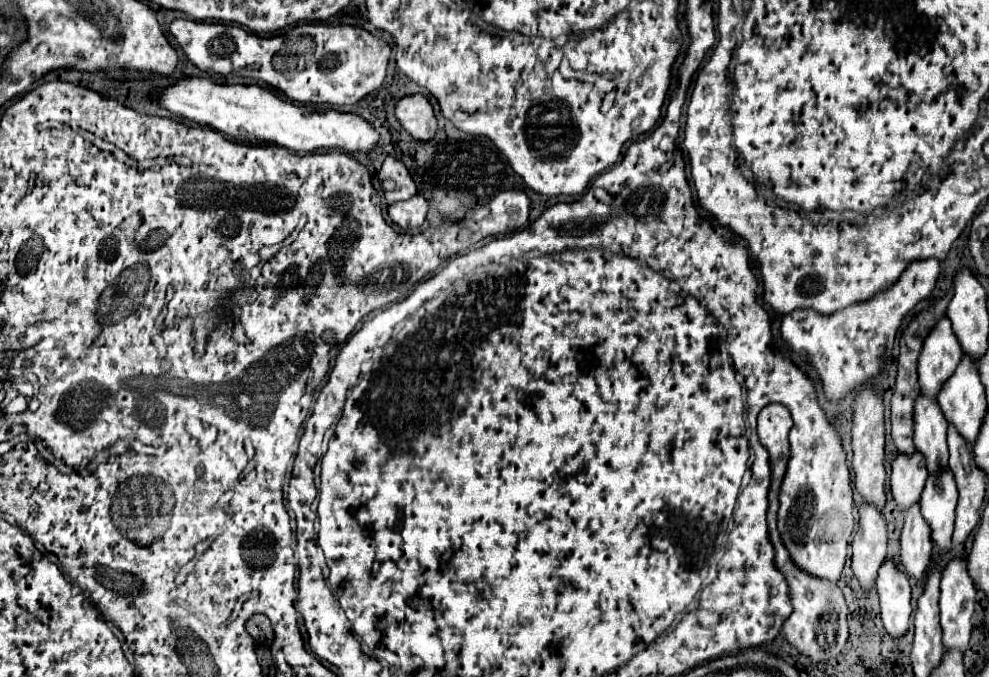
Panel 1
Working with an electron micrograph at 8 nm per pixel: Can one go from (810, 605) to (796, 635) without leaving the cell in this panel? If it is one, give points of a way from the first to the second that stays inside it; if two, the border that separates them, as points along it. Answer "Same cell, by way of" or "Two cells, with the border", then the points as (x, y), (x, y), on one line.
Same cell, by way of (802, 620)

